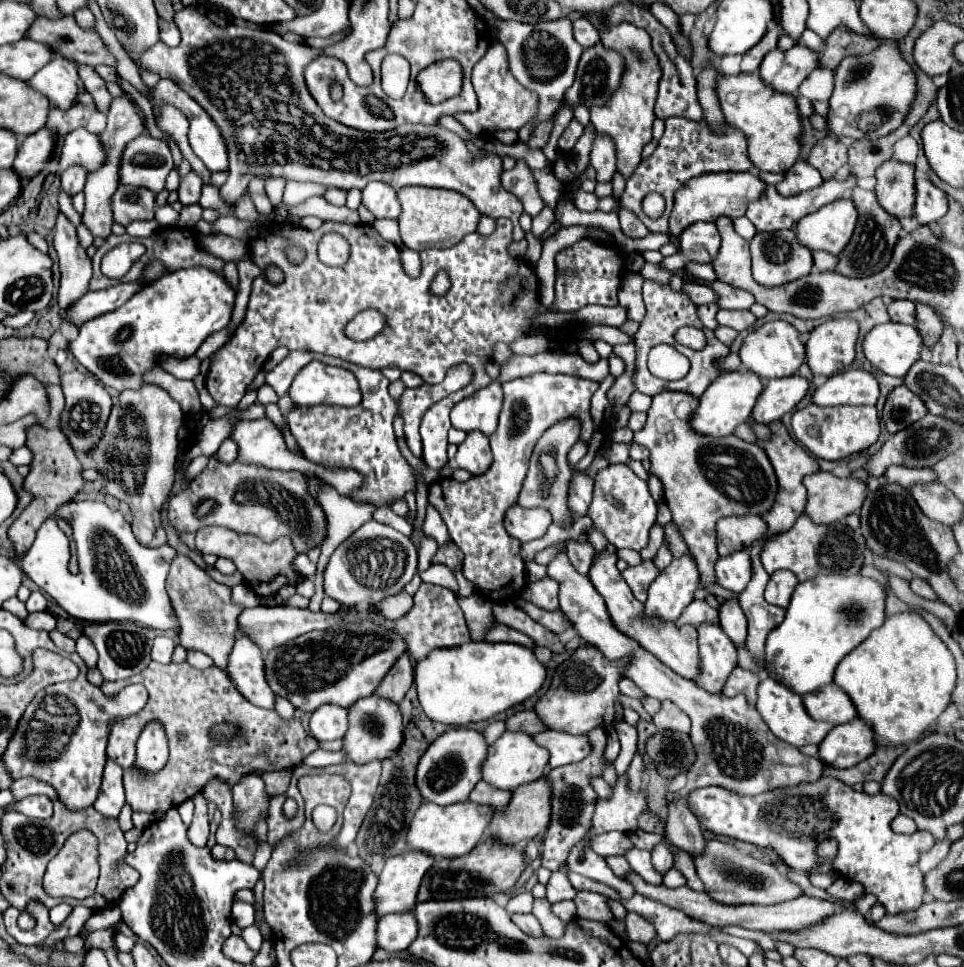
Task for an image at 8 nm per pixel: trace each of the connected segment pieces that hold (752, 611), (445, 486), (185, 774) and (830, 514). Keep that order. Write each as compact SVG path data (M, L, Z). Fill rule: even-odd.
M759 540L755 546L751 546L753 578L751 578L747 590L743 590L743 594L739 594L739 604L747 616L747 622L749 622L747 648L763 664L765 662L765 654L763 654L765 638L775 626L779 626L783 622L785 608L771 606L763 598L763 590L765 590L765 584L769 580L769 574L763 570L763 564L759 562L761 544L763 544L763 540Z
M533 374L525 378L515 378L509 382L503 382L503 392L505 392L505 402L503 410L499 414L499 426L489 437L490 448L493 450L493 464L485 474L471 476L467 482L459 482L455 478L441 478L429 486L429 504L441 514L443 522L449 528L449 536L455 542L455 546L463 552L463 576L475 584L475 588L487 596L493 602L505 602L505 600L515 600L519 598L521 590L525 588L525 562L521 558L521 540L513 538L505 526L505 514L511 506L517 506L517 498L529 468L529 456L533 452L535 442L539 436L557 420L575 416L581 420L583 432L581 440L589 440L593 432L593 422L589 414L589 404L593 392L599 388L599 382L593 380L583 380L567 374Z
M151 662L143 672L125 681L104 681L101 690L108 696L116 695L124 686L139 682L149 692L147 706L131 716L129 720L119 720L111 728L107 758L115 764L123 764L123 784L127 804L133 812L165 812L171 806L193 798L203 790L203 786L213 776L225 778L235 784L241 774L249 774L253 768L261 770L281 770L297 766L307 754L319 748L319 742L311 738L297 720L283 722L275 710L263 710L251 706L229 682L221 668L211 666L207 670L191 668L183 664L159 664ZM149 720L159 720L167 728L169 760L159 772L145 772L135 766L136 743L141 728ZM219 724L235 724L237 734L231 740L211 738L211 728Z
M817 472L817 474L803 478L803 484L809 492L805 514L809 514L811 520L819 522L819 524L831 524L831 522L845 518L847 514L857 512L861 508L863 500L867 498L867 484L853 478L853 476L851 478L837 478L831 472Z

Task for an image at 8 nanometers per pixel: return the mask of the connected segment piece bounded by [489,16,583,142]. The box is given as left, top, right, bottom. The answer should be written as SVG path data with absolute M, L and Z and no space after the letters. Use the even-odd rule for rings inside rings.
M559 18L553 22L539 22L539 24L523 24L523 22L503 22L503 20L493 20L489 22L491 28L499 28L499 42L505 46L507 56L509 56L509 70L511 74L529 90L539 94L539 114L535 120L531 120L527 126L519 130L519 140L527 142L531 134L531 126L539 122L539 118L549 118L561 98L563 92L571 86L577 70L577 62L581 58L583 48L575 42L573 32L571 32L571 20L569 18Z

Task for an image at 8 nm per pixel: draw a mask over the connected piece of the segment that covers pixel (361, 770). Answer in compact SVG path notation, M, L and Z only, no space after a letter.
M345 762L327 768L331 768L331 774L345 774L347 782L353 784L351 800L345 808L345 822L339 836L335 838L335 848L339 846L341 850L347 850L347 846L355 840L367 810L373 804L379 776L381 776L381 762L371 762L367 766L355 766L351 762Z

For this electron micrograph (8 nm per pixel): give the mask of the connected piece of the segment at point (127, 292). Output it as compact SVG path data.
M123 284L123 286L113 286L107 290L97 290L97 292L87 292L83 298L79 298L75 304L71 304L67 310L61 312L63 320L69 320L73 324L83 324L91 318L97 318L101 314L113 312L119 306L123 306L141 286Z

